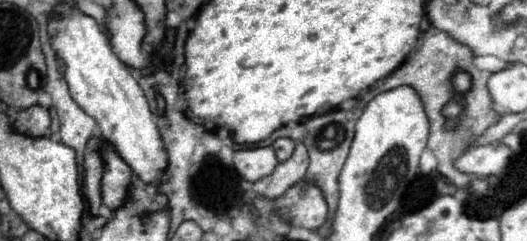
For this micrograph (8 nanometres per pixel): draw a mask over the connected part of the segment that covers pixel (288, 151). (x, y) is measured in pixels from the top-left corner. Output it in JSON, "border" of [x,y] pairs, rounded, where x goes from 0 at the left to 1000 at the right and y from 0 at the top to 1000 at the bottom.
{"border":[[[528,573],[528,581],[520,589],[520,622],[524,622],[524,656],[528,656],[531,672],[539,672],[539,664],[546,664],[546,656],[554,647],[554,631],[558,631],[558,581],[550,581],[550,573]]]}

